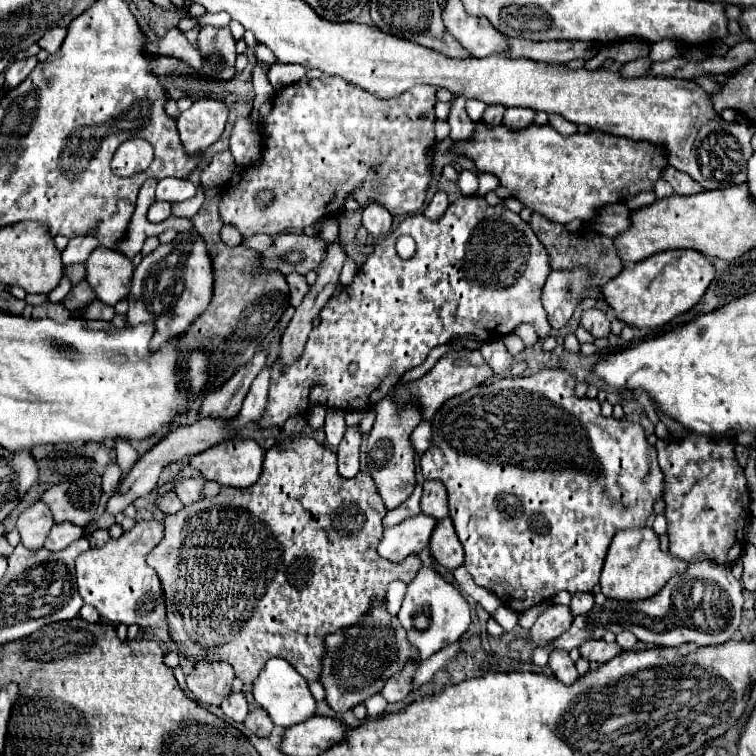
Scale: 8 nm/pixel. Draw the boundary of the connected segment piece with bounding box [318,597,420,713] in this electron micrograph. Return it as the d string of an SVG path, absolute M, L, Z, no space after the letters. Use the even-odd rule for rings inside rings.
M374 597L370 611L344 631L332 631L324 637L324 659L320 683L326 693L326 703L336 711L344 713L358 703L364 703L368 697L382 691L384 683L398 675L406 663L420 663L418 649L408 641L404 627L398 617L392 617L386 611L386 597Z

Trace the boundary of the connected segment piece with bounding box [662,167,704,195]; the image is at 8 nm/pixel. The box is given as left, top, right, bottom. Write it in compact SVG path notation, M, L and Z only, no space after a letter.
M666 167L662 171L662 177L672 185L674 193L678 193L678 195L696 195L696 193L704 191L704 187L700 187L700 183L696 183L694 179L690 179L690 175L686 175L674 167Z

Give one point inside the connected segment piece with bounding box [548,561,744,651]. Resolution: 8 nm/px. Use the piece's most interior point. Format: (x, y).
(707, 600)

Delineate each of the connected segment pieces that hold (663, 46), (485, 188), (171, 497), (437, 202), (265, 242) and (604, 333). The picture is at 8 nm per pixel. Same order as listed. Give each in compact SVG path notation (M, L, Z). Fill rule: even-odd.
M664 39L664 41L658 41L652 45L652 51L650 51L650 57L654 61L666 61L670 57L676 57L680 53L680 47L676 41L670 41L670 39Z
M484 173L484 175L480 175L479 182L480 191L474 194L476 197L482 197L482 195L486 195L488 191L494 191L494 189L500 185L500 179L498 179L496 175L490 175L490 173Z
M168 491L168 493L164 493L162 497L160 497L160 501L158 501L158 509L162 511L162 513L176 513L176 511L180 511L184 505L180 505L180 499L178 499L178 495L174 493L174 491Z
M436 191L436 195L432 197L430 205L426 207L424 215L430 217L430 219L438 219L438 217L446 211L446 207L448 207L448 197L446 197L446 193L444 193L444 191Z
M257 234L249 239L243 239L242 245L247 248L254 249L258 252L265 251L270 247L272 237L266 234Z
M586 309L586 311L582 311L580 325L586 331L590 331L596 339L598 337L608 337L608 333L610 333L610 321L608 321L608 317L602 311L598 311L598 309Z

